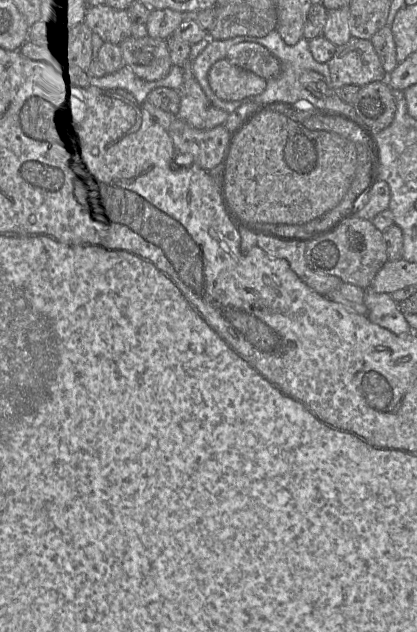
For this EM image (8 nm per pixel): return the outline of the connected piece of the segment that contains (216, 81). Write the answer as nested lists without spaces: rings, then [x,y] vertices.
[[[222,59],[215,62],[208,73],[209,85],[219,99],[225,102],[242,101],[261,94],[265,79]]]

